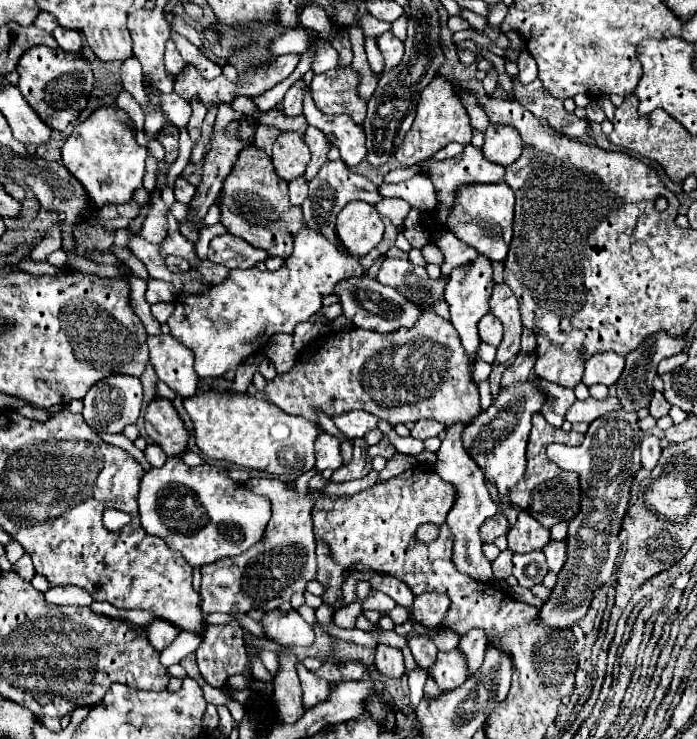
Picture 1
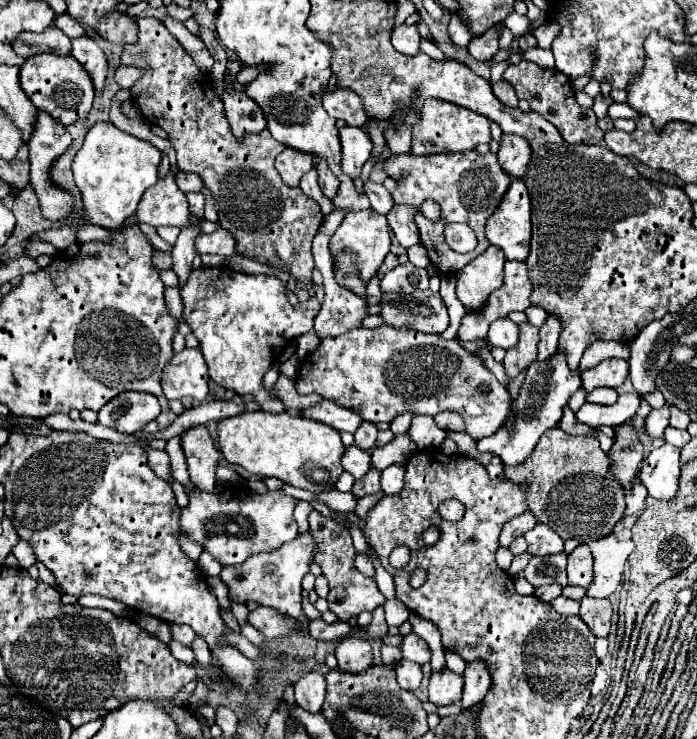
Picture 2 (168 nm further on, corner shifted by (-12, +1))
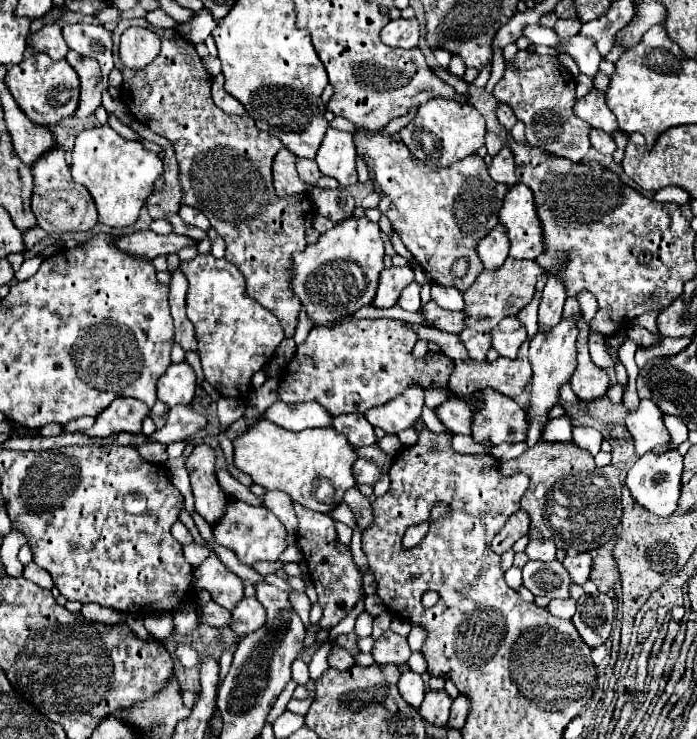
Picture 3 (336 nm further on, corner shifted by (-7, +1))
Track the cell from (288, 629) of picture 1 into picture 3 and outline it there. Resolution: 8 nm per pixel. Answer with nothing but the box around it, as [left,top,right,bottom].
[231,598,265,636]

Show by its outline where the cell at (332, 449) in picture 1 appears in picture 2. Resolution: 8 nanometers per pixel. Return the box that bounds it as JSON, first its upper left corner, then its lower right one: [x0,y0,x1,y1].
[342,446,370,480]

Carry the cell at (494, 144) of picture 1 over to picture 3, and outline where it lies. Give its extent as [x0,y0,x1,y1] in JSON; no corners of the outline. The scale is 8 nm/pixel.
[489,146,517,186]

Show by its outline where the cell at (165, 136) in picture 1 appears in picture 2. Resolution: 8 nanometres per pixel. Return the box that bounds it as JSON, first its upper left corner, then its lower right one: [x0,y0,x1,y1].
[122,16,324,284]

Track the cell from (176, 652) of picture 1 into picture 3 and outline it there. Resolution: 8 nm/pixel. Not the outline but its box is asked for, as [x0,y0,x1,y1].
[145,614,173,640]

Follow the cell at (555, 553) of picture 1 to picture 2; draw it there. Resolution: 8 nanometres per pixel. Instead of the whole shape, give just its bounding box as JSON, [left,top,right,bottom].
[568,544,592,588]

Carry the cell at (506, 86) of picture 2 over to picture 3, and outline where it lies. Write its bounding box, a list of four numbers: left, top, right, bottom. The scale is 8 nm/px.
[497,104,517,130]

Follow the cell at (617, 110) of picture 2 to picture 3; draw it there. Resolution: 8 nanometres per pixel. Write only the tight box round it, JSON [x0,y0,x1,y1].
[575,88,617,134]

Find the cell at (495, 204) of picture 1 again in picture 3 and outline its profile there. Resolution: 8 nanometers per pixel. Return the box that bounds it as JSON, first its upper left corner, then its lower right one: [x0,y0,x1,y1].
[499,184,547,260]

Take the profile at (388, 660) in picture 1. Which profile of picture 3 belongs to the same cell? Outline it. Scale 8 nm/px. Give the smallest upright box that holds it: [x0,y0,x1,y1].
[399,670,425,708]

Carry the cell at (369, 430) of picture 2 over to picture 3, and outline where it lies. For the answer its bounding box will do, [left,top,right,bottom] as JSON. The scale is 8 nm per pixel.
[331,414,375,446]

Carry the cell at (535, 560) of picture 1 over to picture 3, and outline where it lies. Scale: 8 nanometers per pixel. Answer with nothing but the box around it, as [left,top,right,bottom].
[523,562,569,598]

